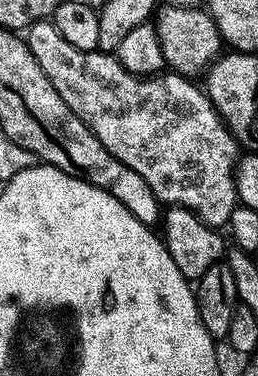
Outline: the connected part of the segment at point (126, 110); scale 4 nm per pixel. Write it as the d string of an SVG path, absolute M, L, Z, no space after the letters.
M54 22L28 27L25 38L37 65L61 93L61 101L85 121L101 145L133 173L145 177L160 204L184 207L210 227L223 229L239 203L235 192L236 136L209 101L206 90L188 76L174 73L141 76L129 73L114 54L76 49L57 33Z

